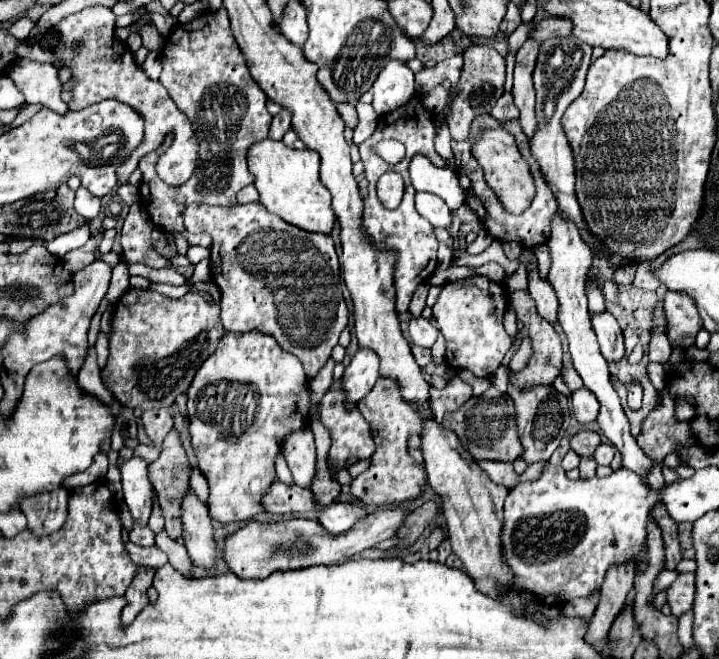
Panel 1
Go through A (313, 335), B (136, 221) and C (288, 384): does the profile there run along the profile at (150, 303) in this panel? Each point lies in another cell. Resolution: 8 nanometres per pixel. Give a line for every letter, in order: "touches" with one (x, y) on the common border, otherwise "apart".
A: touches (220, 319)
B: apart
C: touches (204, 361)

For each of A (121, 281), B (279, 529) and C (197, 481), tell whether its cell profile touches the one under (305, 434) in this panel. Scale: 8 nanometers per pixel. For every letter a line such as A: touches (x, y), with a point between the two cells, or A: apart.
A: apart
B: apart
C: apart

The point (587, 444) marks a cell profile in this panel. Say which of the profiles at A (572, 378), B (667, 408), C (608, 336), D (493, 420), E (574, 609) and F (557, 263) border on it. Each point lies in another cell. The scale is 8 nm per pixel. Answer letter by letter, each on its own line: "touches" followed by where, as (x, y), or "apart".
A: apart
B: apart
C: apart
D: apart
E: apart
F: touches (600, 433)

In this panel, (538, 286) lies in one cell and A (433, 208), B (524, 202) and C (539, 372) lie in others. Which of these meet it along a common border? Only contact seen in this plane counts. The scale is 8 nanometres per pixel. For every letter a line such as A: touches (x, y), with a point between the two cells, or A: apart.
A: apart
B: apart
C: touches (536, 309)

